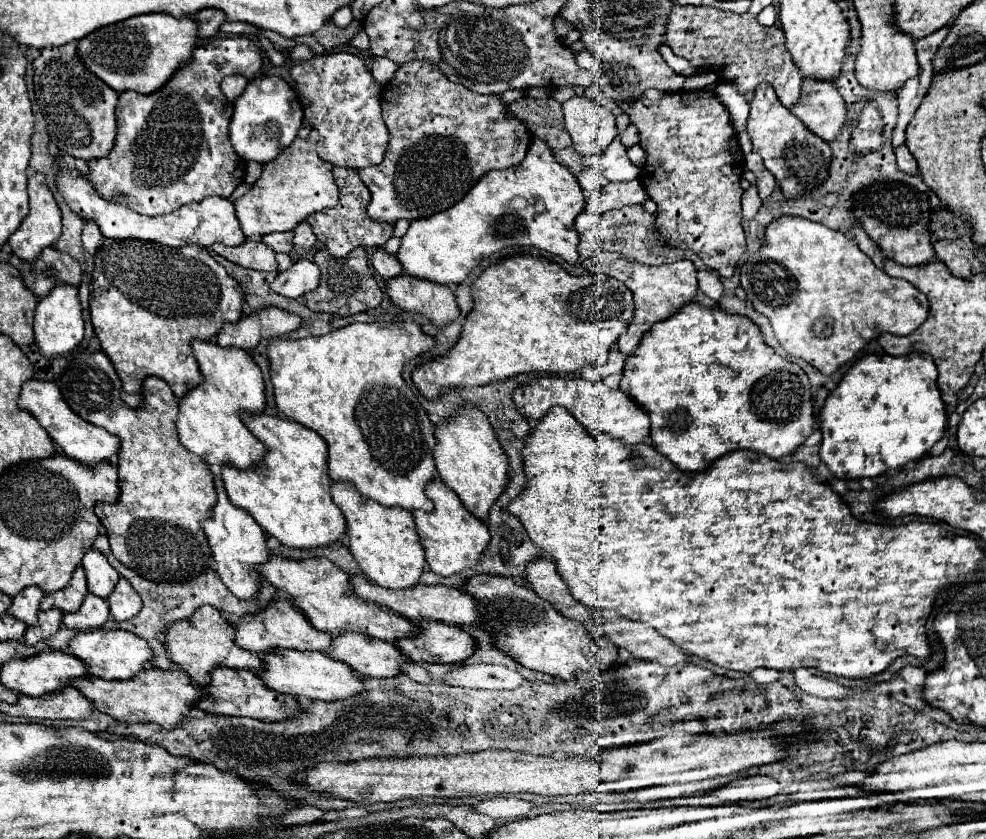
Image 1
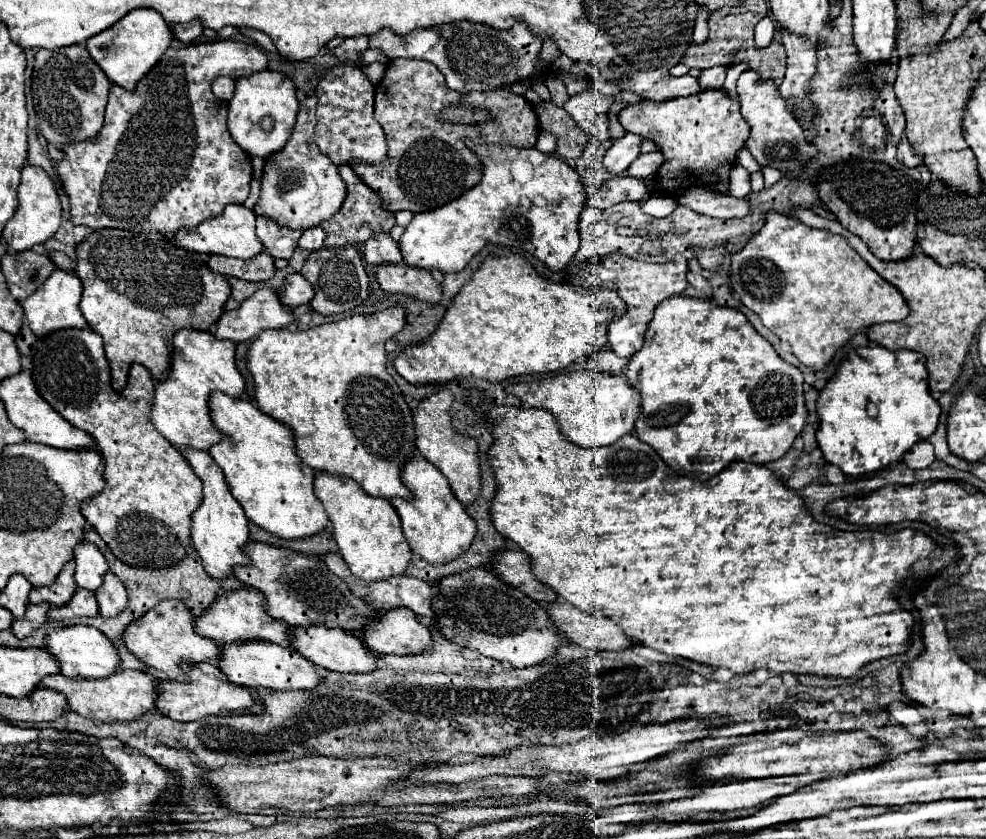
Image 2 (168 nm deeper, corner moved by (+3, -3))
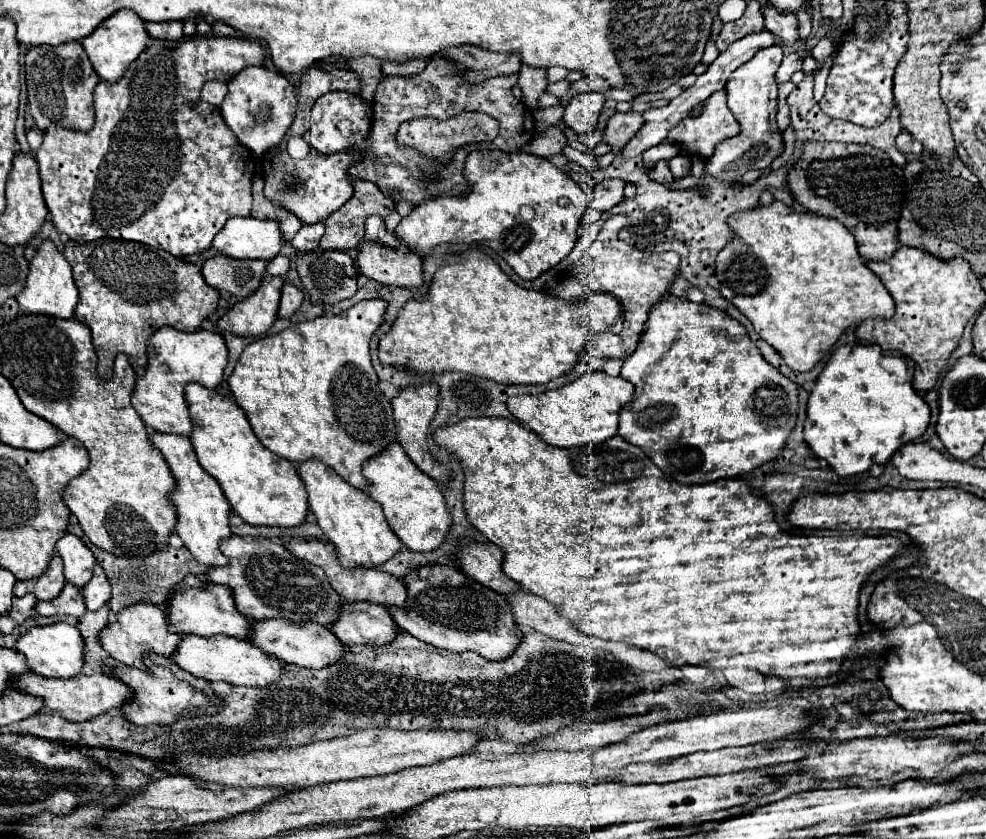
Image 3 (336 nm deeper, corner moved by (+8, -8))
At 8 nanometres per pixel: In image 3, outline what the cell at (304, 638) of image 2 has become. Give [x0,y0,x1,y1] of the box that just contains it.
[249,618,345,668]

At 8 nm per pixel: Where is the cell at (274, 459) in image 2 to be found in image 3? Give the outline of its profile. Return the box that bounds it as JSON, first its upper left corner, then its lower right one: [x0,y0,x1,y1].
[185,382,307,526]

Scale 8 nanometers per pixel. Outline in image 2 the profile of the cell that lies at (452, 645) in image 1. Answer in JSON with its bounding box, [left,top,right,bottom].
[364,609,434,655]

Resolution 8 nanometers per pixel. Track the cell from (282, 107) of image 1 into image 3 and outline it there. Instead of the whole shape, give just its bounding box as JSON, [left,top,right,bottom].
[221,66,297,156]

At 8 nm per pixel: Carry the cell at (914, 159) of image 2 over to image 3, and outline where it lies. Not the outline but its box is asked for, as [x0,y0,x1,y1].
[897,132,923,154]

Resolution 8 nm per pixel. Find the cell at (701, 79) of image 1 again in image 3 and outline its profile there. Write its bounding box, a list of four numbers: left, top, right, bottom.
[705,44,783,180]

